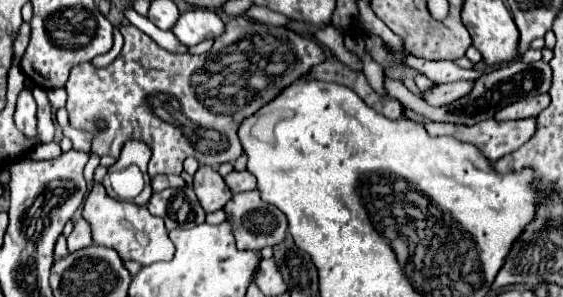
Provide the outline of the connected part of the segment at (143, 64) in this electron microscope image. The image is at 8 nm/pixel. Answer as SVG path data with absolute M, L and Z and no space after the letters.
M248 16L232 18L226 24L226 32L216 38L212 50L200 56L172 54L160 48L150 36L146 36L132 24L122 26L120 30L124 36L124 48L112 64L96 68L92 62L84 62L72 68L66 82L66 108L70 114L70 124L76 128L92 128L96 120L104 120L108 124L108 128L96 134L92 142L92 154L96 156L108 154L118 158L124 142L146 142L152 150L152 158L148 162L150 176L180 174L182 162L188 156L194 156L200 164L214 168L218 168L222 162L236 160L244 152L238 140L238 128L242 120L256 114L264 104L268 104L268 100L276 98L284 88L288 88L288 84L304 78L312 66L324 62L324 50L314 40L302 38L288 28L254 22Z

